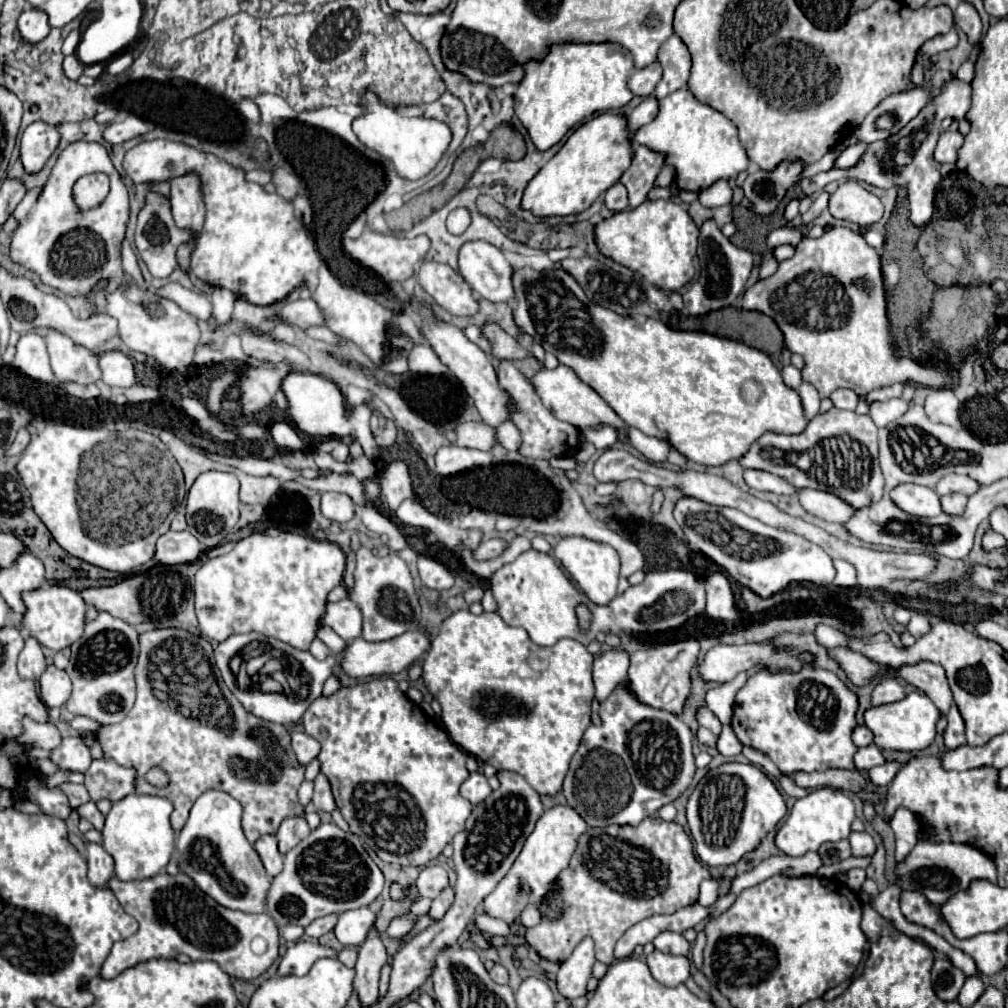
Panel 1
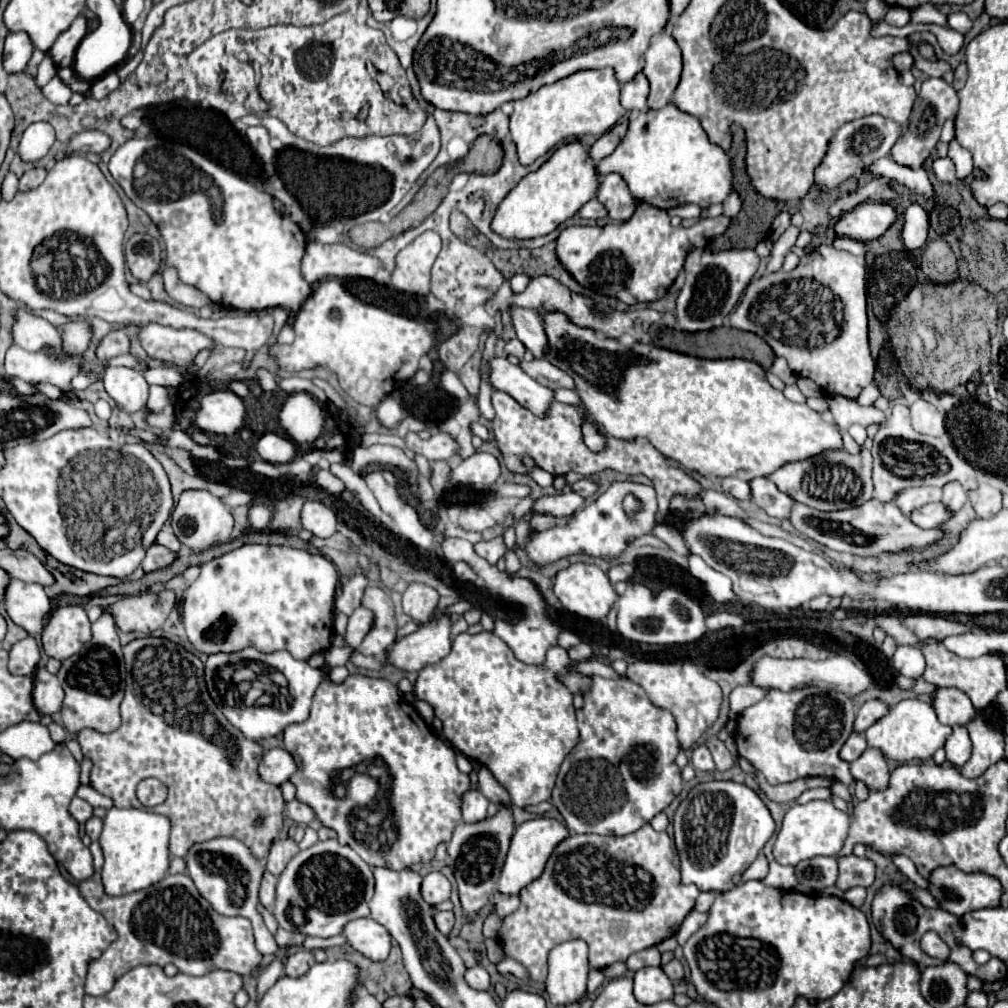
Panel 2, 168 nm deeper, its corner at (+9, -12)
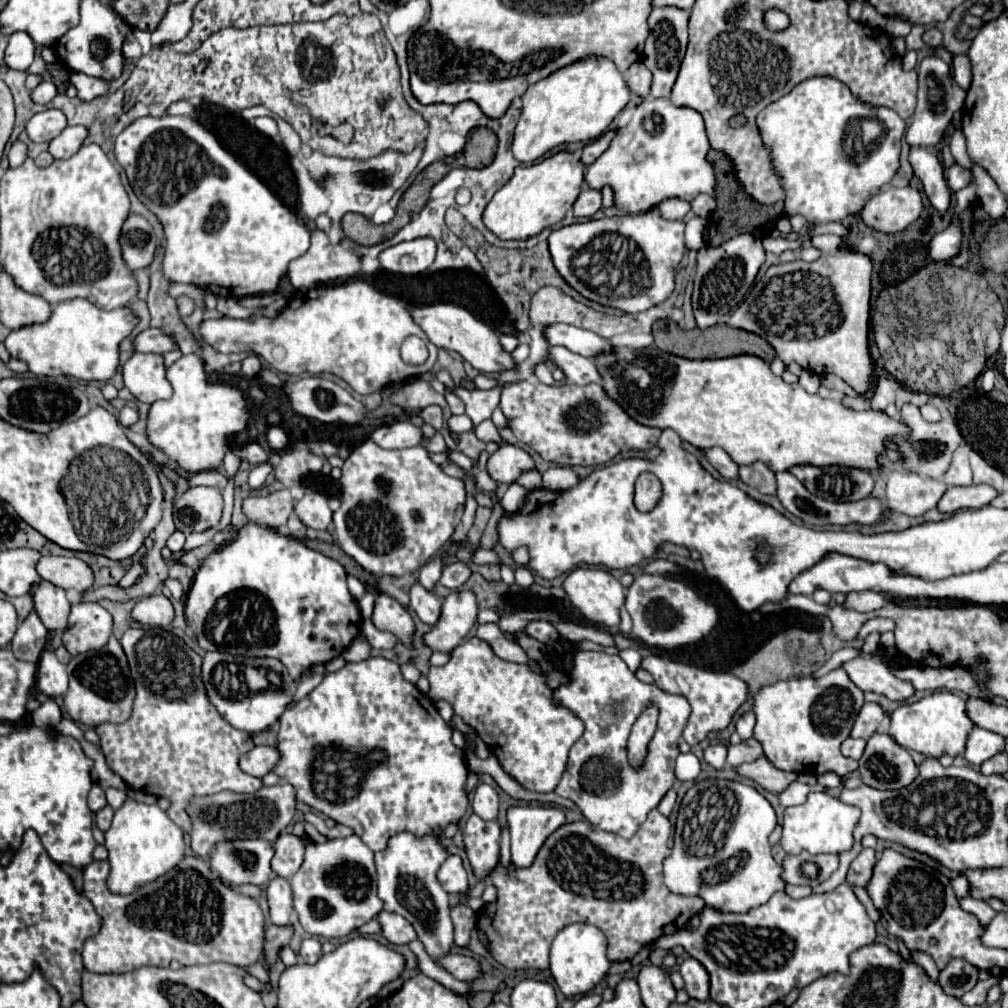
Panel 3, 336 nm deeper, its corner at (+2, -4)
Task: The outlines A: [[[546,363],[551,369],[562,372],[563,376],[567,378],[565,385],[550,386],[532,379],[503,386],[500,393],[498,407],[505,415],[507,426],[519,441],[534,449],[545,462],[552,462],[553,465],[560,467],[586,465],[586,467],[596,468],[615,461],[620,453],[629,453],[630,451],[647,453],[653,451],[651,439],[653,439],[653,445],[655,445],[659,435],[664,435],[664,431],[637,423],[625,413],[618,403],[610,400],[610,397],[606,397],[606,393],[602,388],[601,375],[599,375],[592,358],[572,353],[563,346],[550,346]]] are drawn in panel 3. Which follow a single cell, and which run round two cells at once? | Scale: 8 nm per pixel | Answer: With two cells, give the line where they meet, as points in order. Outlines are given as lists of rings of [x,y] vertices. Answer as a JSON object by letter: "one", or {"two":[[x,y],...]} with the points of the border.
{"A":{"two":[[567,382],[579,385],[592,382],[601,384]]}}

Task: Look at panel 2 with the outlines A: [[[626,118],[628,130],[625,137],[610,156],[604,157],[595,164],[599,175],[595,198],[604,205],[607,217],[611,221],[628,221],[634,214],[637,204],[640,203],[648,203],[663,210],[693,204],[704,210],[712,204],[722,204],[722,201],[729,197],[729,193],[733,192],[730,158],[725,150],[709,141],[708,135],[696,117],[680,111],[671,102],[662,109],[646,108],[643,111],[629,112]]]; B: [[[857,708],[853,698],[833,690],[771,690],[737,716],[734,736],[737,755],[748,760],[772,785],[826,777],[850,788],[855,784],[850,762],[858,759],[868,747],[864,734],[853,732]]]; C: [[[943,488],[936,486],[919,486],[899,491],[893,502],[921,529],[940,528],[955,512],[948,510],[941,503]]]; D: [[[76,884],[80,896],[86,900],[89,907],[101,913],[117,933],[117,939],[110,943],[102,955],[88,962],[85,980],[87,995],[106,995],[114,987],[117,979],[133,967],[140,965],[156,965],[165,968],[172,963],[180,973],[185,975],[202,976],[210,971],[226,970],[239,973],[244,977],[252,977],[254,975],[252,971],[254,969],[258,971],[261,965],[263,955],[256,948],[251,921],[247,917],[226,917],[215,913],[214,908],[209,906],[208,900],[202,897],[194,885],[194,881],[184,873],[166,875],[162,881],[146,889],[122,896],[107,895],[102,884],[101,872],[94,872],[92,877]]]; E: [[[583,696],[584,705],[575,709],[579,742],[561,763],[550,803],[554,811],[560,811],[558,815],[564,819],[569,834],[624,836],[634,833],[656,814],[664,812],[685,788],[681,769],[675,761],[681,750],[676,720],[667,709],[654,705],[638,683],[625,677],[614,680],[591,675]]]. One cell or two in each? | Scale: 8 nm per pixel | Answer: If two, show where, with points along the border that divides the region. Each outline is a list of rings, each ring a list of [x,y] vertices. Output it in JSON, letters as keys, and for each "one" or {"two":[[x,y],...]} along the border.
{"A":{"two":[[599,176],[615,172],[623,180],[637,203]]},"B":{"two":[[853,732],[847,737],[838,752],[838,755],[849,763]]},"C":{"two":[[940,502],[928,502],[916,508],[909,516]]},"D":"one","E":"one"}

